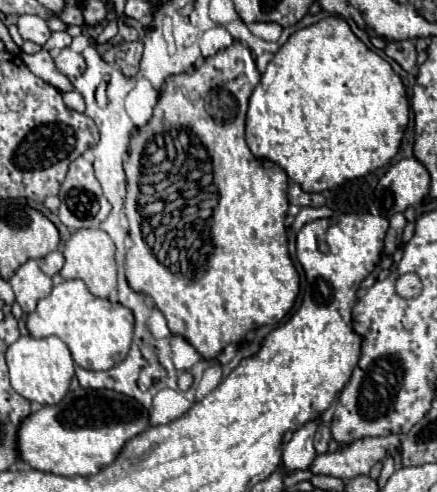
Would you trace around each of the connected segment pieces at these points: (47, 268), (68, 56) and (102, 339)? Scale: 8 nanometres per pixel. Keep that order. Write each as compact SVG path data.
M54 250L54 252L46 254L46 256L40 260L40 268L42 268L42 272L48 274L48 276L58 274L58 272L62 270L62 264L64 264L64 256L62 256L60 250Z
M70 48L58 50L58 52L54 54L54 64L56 64L56 68L58 68L64 76L68 76L70 80L76 80L76 78L84 72L84 68L86 68L86 60L82 58L82 54L72 52Z
M66 280L38 302L34 318L26 320L26 328L34 338L58 336L64 340L80 368L108 370L120 364L130 350L134 316L122 304L110 304L108 300L92 296L82 280Z

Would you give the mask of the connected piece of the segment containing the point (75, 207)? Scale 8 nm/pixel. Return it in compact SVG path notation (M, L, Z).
M76 158L70 168L68 168L68 174L66 174L66 180L62 182L60 186L60 192L58 192L58 198L60 198L60 210L58 210L58 218L62 220L62 224L66 224L68 228L98 228L100 222L106 220L106 216L110 214L112 206L110 202L106 200L106 196L102 194L102 188L100 188L100 182L96 180L94 176L94 168L88 160L84 158Z

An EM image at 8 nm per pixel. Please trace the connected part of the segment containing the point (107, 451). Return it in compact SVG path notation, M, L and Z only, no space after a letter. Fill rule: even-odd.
M84 390L68 392L56 406L44 406L18 430L20 456L36 470L60 476L90 476L104 470L116 460L124 442L138 436L148 428L148 410L132 408L142 406L138 400L112 390ZM122 406L122 408L118 408Z

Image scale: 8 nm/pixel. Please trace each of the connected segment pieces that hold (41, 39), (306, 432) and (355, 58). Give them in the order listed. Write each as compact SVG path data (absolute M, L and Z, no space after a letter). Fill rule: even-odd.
M20 16L18 18L18 30L20 30L20 36L24 40L30 40L30 42L36 42L40 46L46 44L46 40L50 38L50 28L46 24L46 20L42 20L40 16Z
M314 420L306 426L302 426L300 430L294 432L292 440L286 444L284 452L282 452L282 466L286 472L294 472L294 470L308 470L316 458L316 450L312 446L312 438L314 432L318 428L320 420Z
M328 16L314 26L296 30L274 54L250 96L246 142L256 158L278 164L304 192L324 192L388 164L400 148L410 110L406 88L392 66L366 48L342 18Z

